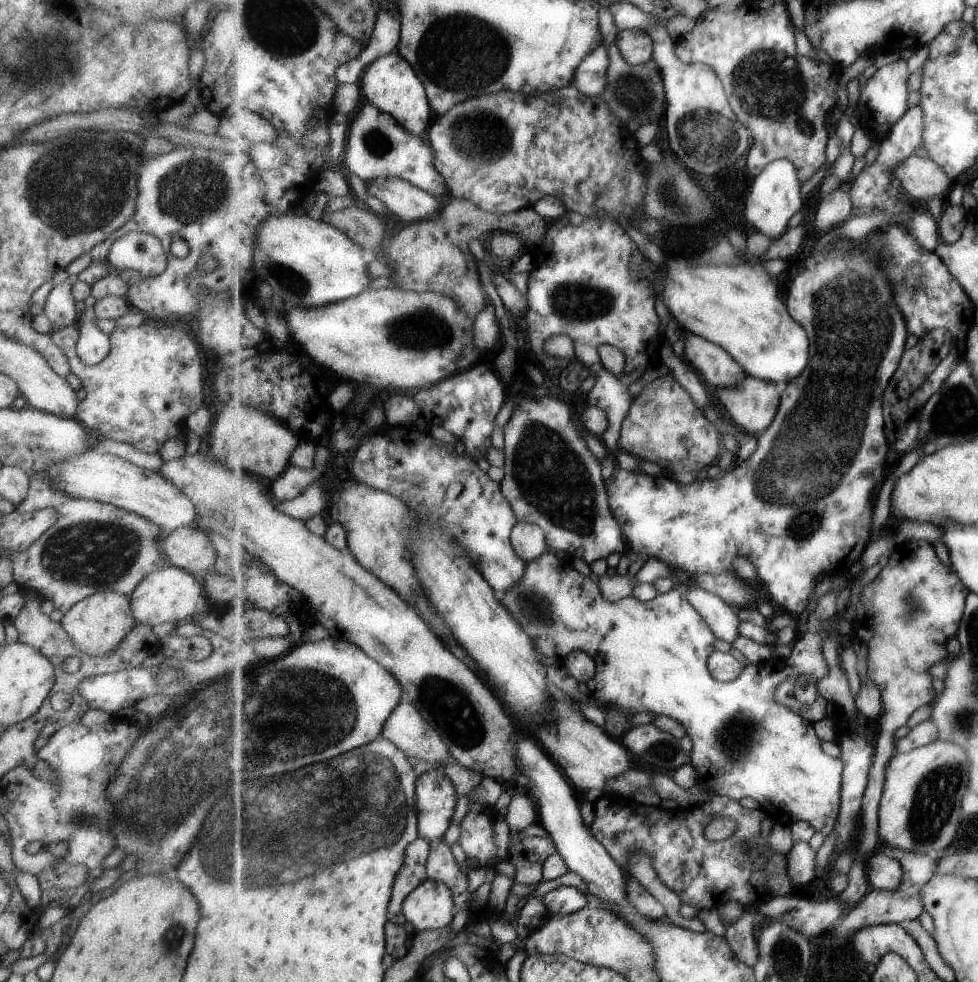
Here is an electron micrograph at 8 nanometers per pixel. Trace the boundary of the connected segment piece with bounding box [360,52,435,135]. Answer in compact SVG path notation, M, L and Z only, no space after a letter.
M392 52L374 60L361 78L365 99L386 113L392 114L407 130L413 134L423 134L435 118L428 90L416 70L398 52Z

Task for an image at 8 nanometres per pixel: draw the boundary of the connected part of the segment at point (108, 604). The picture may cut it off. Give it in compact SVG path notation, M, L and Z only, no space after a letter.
M101 591L82 598L65 611L60 620L73 646L92 657L100 657L111 652L131 630L134 622L129 599L115 591Z

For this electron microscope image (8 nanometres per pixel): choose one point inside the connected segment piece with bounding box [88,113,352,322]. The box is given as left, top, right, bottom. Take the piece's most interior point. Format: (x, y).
(215, 202)

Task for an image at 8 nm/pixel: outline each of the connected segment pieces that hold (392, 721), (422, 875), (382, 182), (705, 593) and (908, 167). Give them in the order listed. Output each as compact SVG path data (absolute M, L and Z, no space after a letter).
M406 697L392 712L381 736L394 742L409 757L453 764L453 756L441 735Z
M423 837L413 840L407 846L405 852L405 862L395 878L393 884L393 896L387 908L387 918L389 922L404 926L407 920L403 914L402 903L419 885L422 885L428 878L427 863L430 857L430 842Z
M377 177L375 182L368 182L365 186L370 197L378 198L391 212L409 223L429 219L441 212L439 202L432 194L402 178Z
M696 586L688 592L688 599L692 605L703 615L709 623L717 639L727 642L733 646L740 637L740 624L737 612L730 604L702 587Z
M914 154L894 169L894 175L911 196L926 202L937 196L944 199L953 188L953 180L929 157Z

